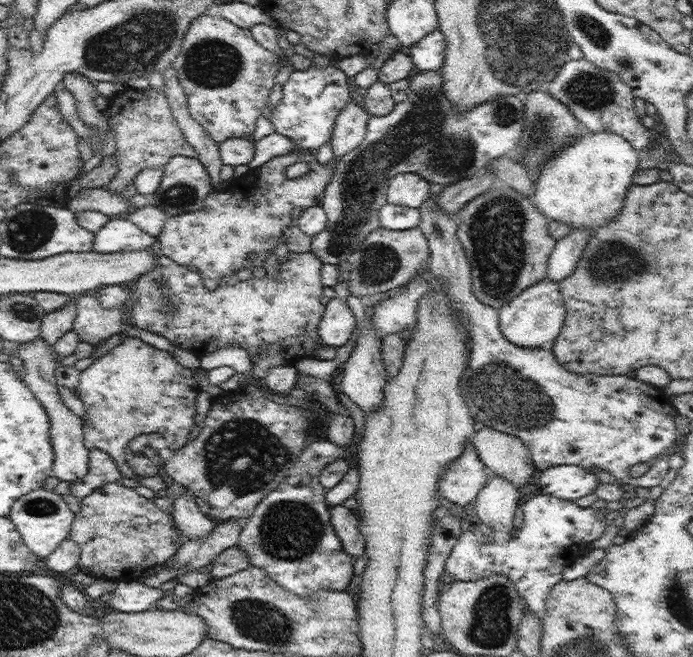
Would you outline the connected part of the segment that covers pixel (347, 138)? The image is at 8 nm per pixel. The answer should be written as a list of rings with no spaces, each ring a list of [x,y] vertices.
[[[351,101],[336,117],[330,143],[335,156],[354,150],[366,136],[369,114],[363,104]]]

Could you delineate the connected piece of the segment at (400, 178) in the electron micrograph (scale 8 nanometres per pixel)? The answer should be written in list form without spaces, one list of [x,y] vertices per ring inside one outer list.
[[[402,172],[390,180],[387,202],[420,208],[430,196],[431,184],[415,172]]]

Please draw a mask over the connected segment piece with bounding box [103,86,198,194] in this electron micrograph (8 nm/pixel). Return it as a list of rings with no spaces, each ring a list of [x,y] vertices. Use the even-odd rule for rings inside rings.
[[[127,87],[118,96],[109,99],[103,115],[108,121],[109,128],[114,131],[116,142],[115,162],[118,165],[116,176],[105,186],[110,192],[120,194],[126,186],[133,184],[138,173],[145,168],[160,168],[176,155],[189,156],[198,159],[198,152],[185,139],[177,120],[173,117],[171,106],[165,94]]]

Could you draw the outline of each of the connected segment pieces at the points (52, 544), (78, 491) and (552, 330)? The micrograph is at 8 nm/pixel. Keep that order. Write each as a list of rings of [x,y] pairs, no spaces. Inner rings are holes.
[[[44,488],[28,492],[14,502],[10,509],[9,519],[15,524],[26,546],[36,554],[41,561],[54,552],[54,549],[68,538],[75,514],[68,504],[55,491]]]
[[[98,448],[89,450],[88,474],[74,483],[70,483],[70,492],[77,500],[89,496],[97,488],[112,482],[120,482],[124,476],[114,460]]]
[[[547,276],[523,290],[514,300],[500,307],[499,327],[506,340],[522,348],[550,347],[560,334],[565,321],[565,302],[556,280]]]

